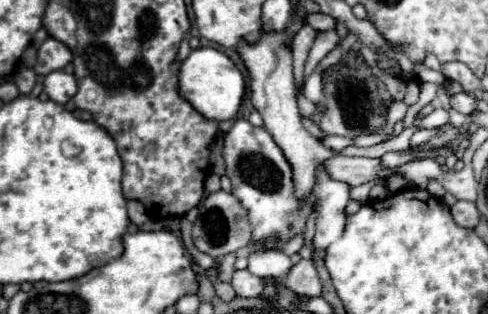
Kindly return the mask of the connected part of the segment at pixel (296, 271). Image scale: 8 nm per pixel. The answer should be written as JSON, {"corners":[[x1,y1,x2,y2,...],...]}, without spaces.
{"corners":[[298,263,292,267,292,271,288,273,288,279,284,281,286,289,294,291,296,295,308,295,308,297,316,297,322,293,322,285,318,279,318,273,314,269,314,265,310,269,306,269,304,265,298,267]]}

